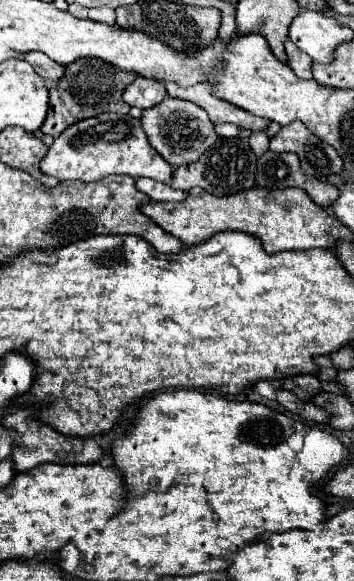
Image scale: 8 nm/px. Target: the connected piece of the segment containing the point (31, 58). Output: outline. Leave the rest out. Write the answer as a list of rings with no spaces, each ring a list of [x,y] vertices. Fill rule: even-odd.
[[[28,51],[20,55],[20,59],[28,61],[42,79],[60,79],[60,75],[64,73],[64,67],[60,63],[52,61],[48,55],[38,53],[38,51]]]

